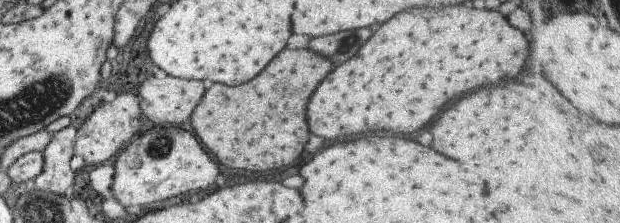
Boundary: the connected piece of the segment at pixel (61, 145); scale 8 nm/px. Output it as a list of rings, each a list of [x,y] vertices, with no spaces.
[[[67,125],[65,128],[52,134],[49,142],[42,148],[42,169],[34,178],[34,187],[40,191],[49,191],[58,195],[69,195],[73,184],[73,173],[69,169],[69,160],[74,155],[75,127]]]

